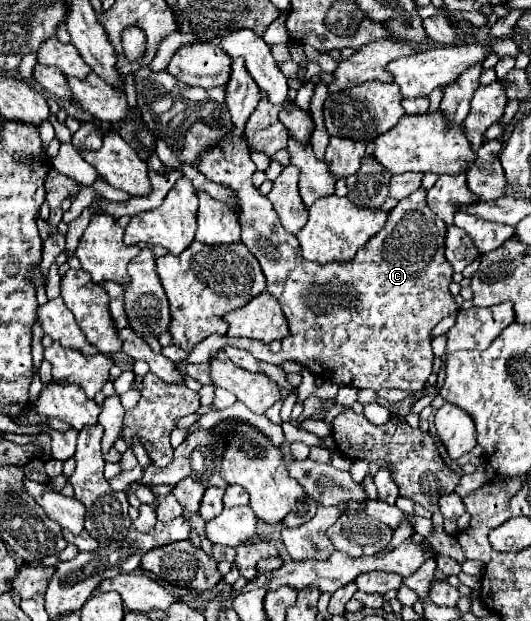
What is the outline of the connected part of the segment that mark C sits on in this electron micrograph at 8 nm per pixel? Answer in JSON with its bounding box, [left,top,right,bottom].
[177,136,459,392]

